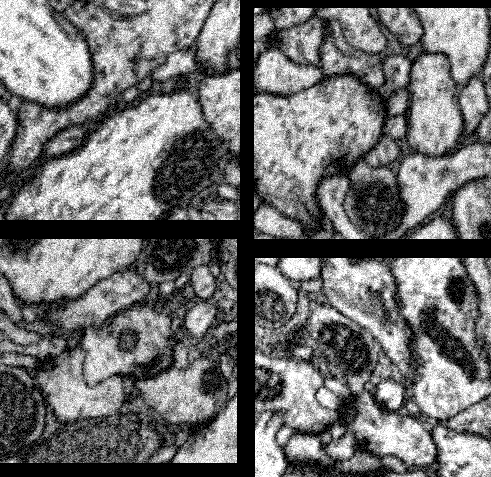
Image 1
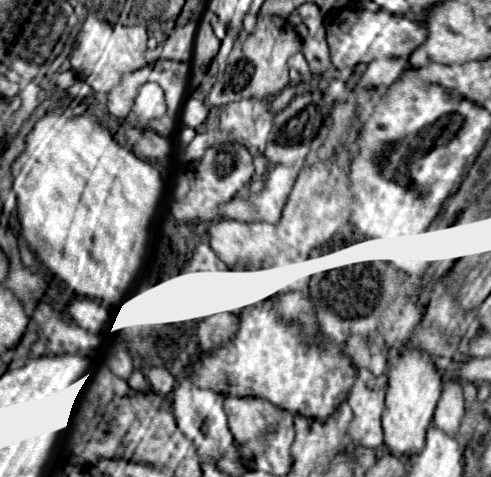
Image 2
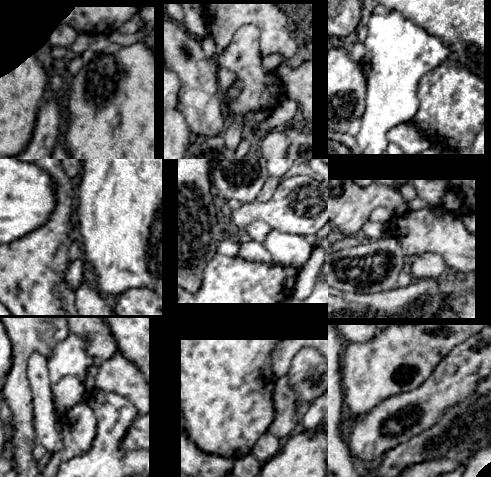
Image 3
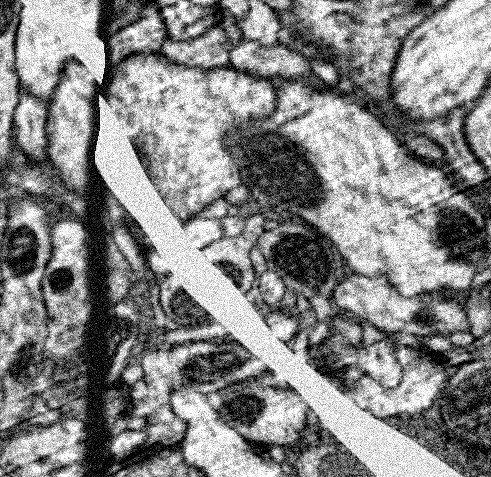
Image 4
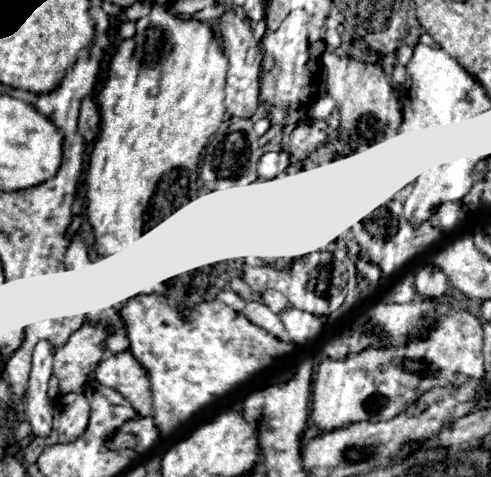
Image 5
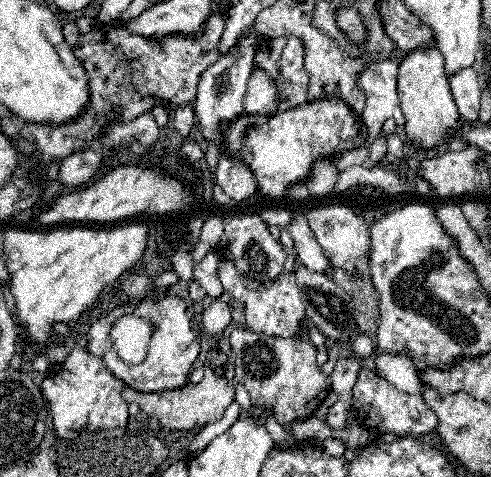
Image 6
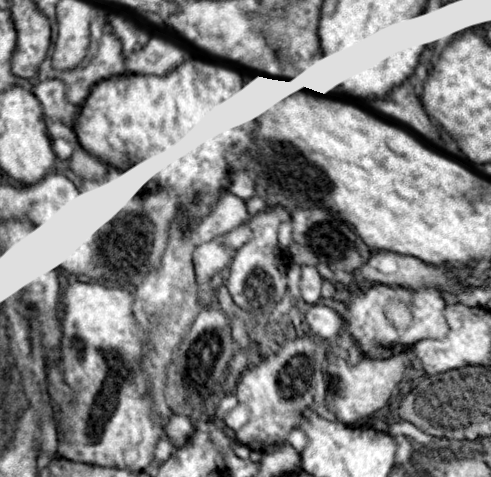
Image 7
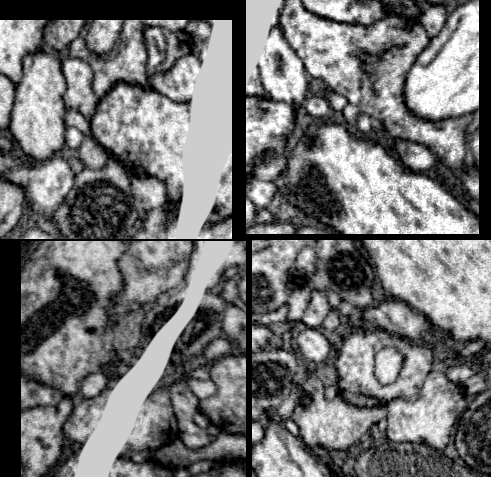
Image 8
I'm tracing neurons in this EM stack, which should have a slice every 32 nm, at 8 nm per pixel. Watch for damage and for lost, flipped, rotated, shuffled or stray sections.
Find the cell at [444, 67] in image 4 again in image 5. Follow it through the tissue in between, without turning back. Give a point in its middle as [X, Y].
[7, 143]

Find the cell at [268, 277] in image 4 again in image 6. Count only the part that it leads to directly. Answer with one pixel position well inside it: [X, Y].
[205, 272]

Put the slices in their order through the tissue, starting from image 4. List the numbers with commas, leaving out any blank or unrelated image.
4, 3, 5, 1, 7, 8, 2, 6

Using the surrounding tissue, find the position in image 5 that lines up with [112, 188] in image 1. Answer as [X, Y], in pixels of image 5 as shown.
[151, 136]

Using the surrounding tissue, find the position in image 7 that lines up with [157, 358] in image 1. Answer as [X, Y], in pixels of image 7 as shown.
[376, 342]

